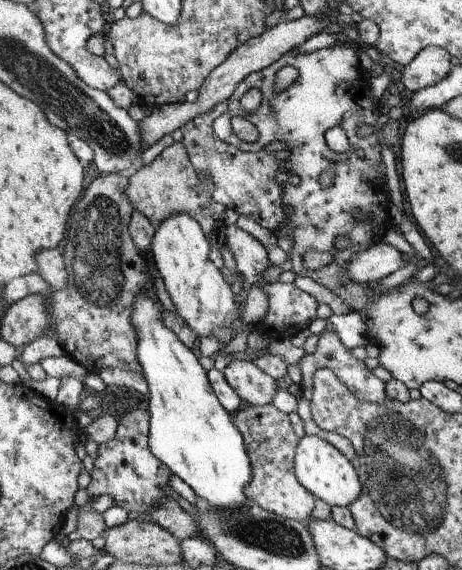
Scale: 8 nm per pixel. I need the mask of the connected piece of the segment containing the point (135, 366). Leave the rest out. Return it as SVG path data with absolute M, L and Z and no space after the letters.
M102 174L87 188L83 198L75 204L75 216L71 216L71 232L67 232L62 254L68 270L66 287L51 290L55 326L52 336L61 344L65 353L80 362L89 373L99 373L102 368L120 368L142 373L138 360L138 330L134 328L134 300L143 289L150 289L150 278L146 275L146 262L142 248L134 243L130 232L134 216L134 204L126 193L129 174Z

